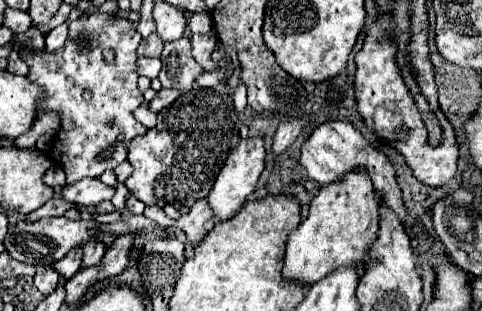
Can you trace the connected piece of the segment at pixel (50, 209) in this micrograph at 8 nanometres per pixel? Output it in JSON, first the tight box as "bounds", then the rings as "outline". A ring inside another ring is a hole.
{"bounds":[28,197,72,221],"outline":[[[52,197],[50,201],[46,201],[46,205],[42,205],[42,209],[36,209],[34,213],[30,213],[28,221],[38,221],[40,217],[62,217],[68,209],[72,209],[72,203]]]}

